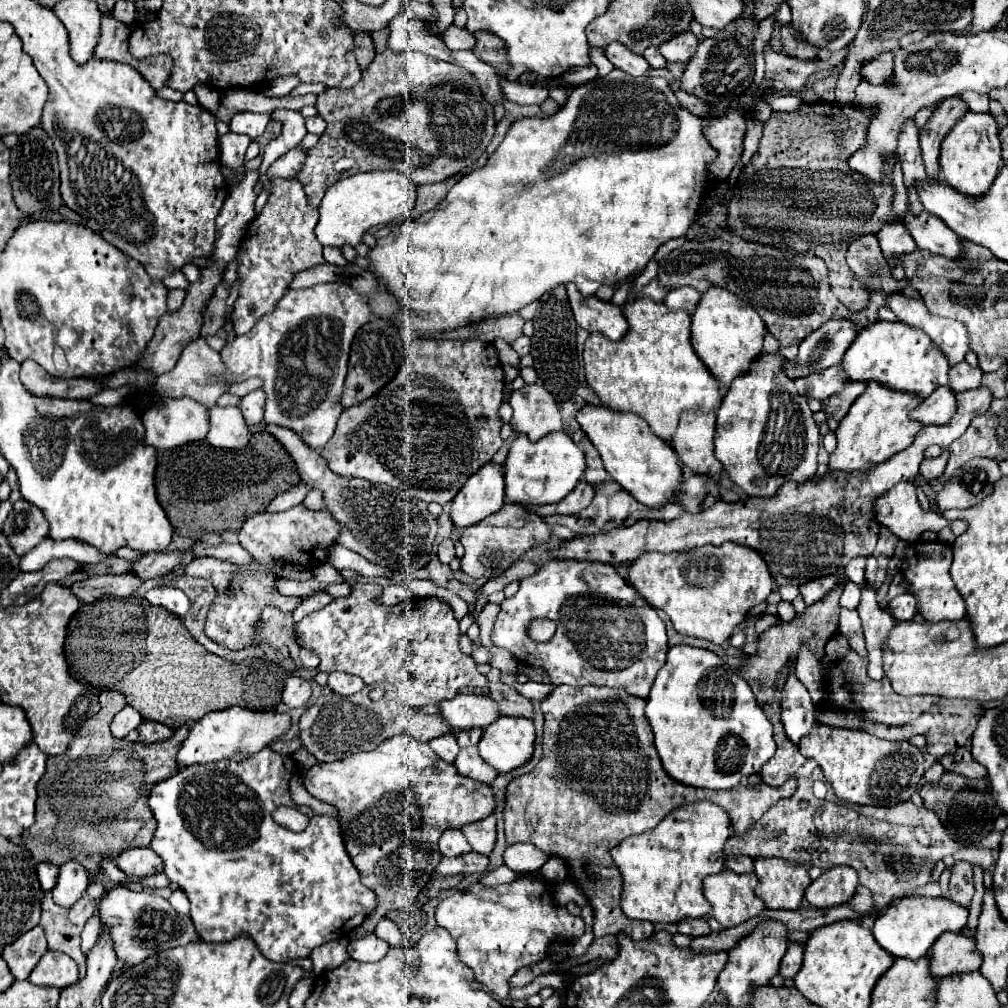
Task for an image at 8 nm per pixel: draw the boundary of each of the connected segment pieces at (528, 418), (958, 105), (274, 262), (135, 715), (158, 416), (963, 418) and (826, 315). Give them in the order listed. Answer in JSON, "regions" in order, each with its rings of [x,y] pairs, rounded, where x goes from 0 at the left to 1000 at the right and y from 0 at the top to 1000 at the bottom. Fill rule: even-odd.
{"regions":[[[[536,379],[512,387],[506,395],[506,403],[510,407],[506,417],[508,427],[522,431],[528,438],[558,427],[556,403]]],[[[940,97],[935,99],[927,115],[921,123],[913,127],[913,145],[915,145],[915,157],[919,165],[919,173],[923,179],[933,179],[933,167],[931,167],[931,155],[933,155],[933,143],[942,131],[942,127],[952,119],[952,115],[958,113],[958,103],[952,97]]],[[[270,177],[270,192],[262,206],[250,216],[250,222],[246,222],[244,236],[238,240],[232,256],[238,274],[238,288],[230,310],[232,331],[248,329],[258,313],[264,313],[274,306],[296,270],[308,268],[321,260],[319,244],[312,234],[315,214],[315,206],[304,200],[296,179]]],[[[125,700],[119,708],[115,708],[115,712],[111,716],[111,730],[113,732],[123,732],[129,724],[135,724],[139,716],[141,716],[139,706],[133,704],[131,700]]],[[[163,395],[141,411],[141,421],[145,427],[143,440],[155,444],[157,448],[163,448],[204,435],[208,415],[206,415],[206,405],[190,395]]],[[[972,383],[968,387],[956,387],[948,391],[950,405],[942,421],[937,425],[917,423],[905,442],[885,452],[877,460],[869,460],[861,472],[845,472],[839,480],[839,502],[837,502],[837,476],[829,480],[823,472],[817,476],[804,476],[800,480],[782,478],[764,494],[738,494],[730,500],[710,498],[708,502],[692,510],[677,510],[669,516],[635,516],[629,522],[613,522],[605,528],[591,532],[569,534],[558,544],[550,546],[554,556],[593,556],[599,560],[627,560],[639,548],[677,548],[698,540],[716,540],[720,536],[748,544],[760,556],[768,579],[798,579],[815,571],[833,571],[837,562],[849,552],[863,552],[867,548],[873,520],[865,512],[865,496],[895,476],[907,476],[911,472],[917,446],[925,440],[940,444],[952,435],[968,413],[974,413],[986,393],[982,385]],[[857,474],[857,478],[855,478]],[[847,480],[853,480],[847,482]]],[[[718,230],[710,238],[687,238],[671,246],[655,262],[653,278],[659,286],[669,288],[675,284],[687,284],[694,292],[704,284],[722,286],[726,292],[742,300],[758,315],[764,331],[774,343],[794,341],[806,327],[812,327],[821,317],[843,317],[853,329],[861,321],[867,321],[871,308],[879,304],[881,294],[869,292],[869,300],[857,310],[843,310],[825,292],[821,282],[821,268],[815,256],[806,250],[786,250],[752,240],[740,240],[730,232]],[[722,236],[722,238],[720,238]]]]}

